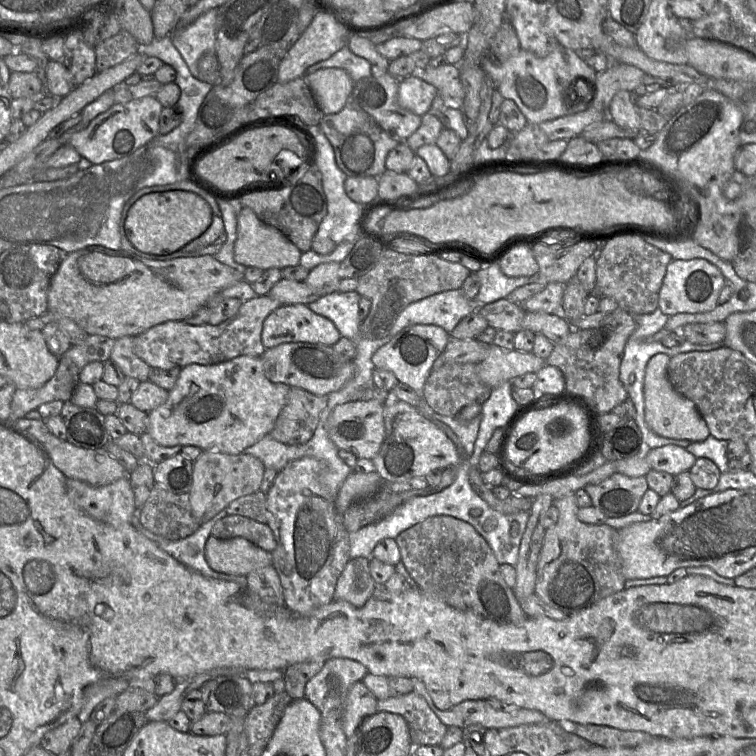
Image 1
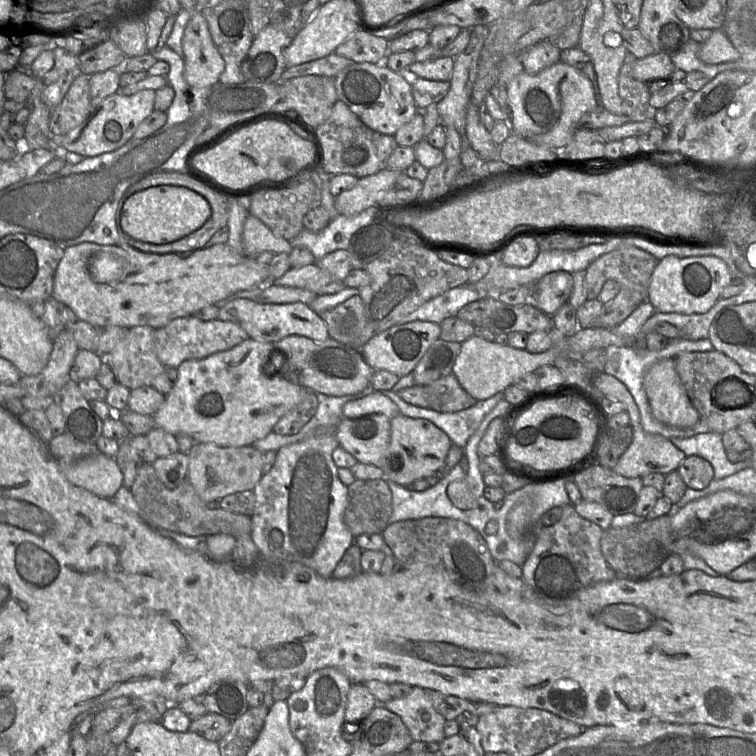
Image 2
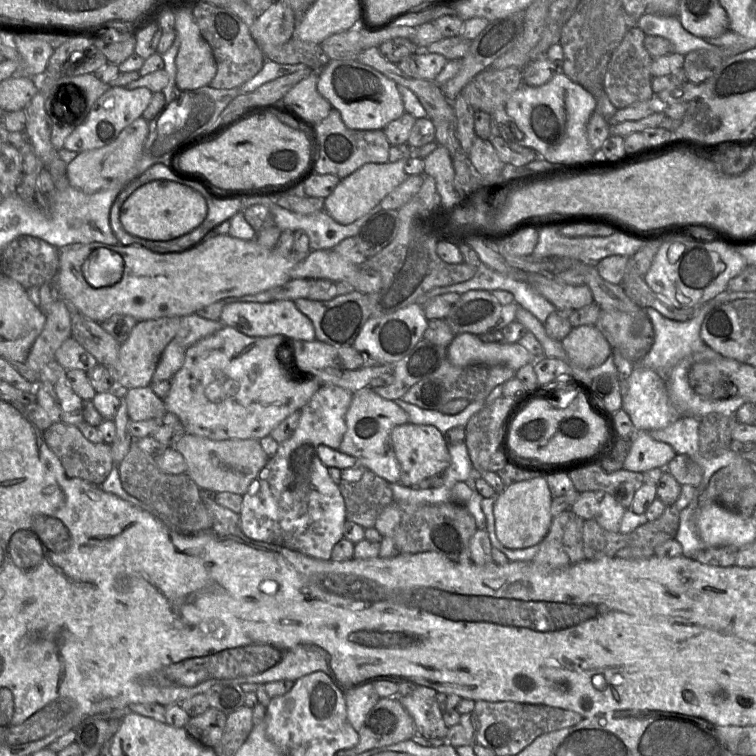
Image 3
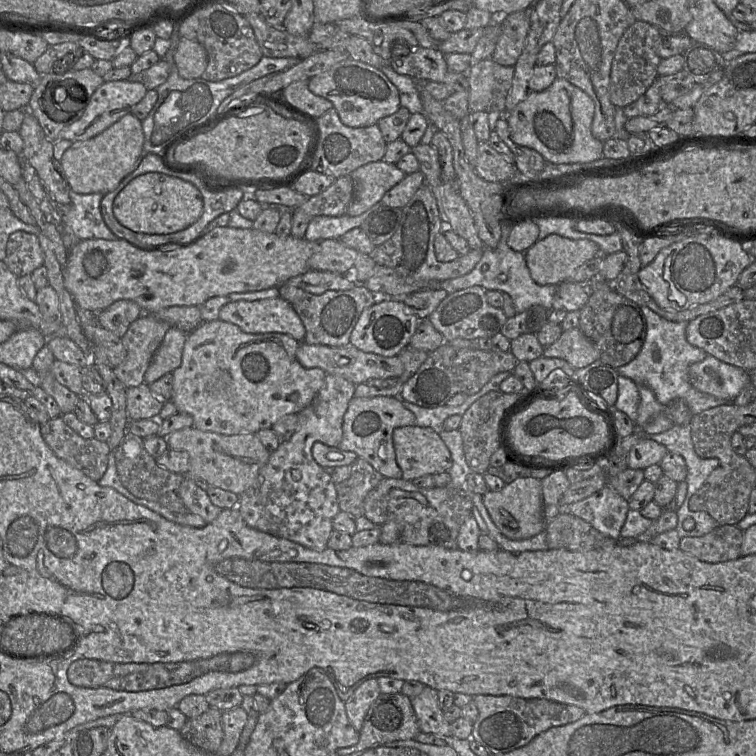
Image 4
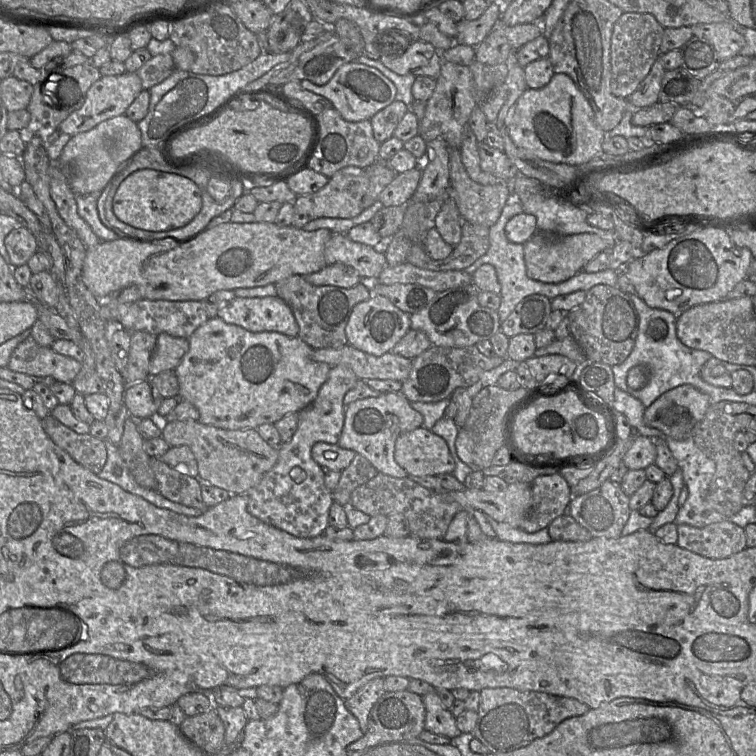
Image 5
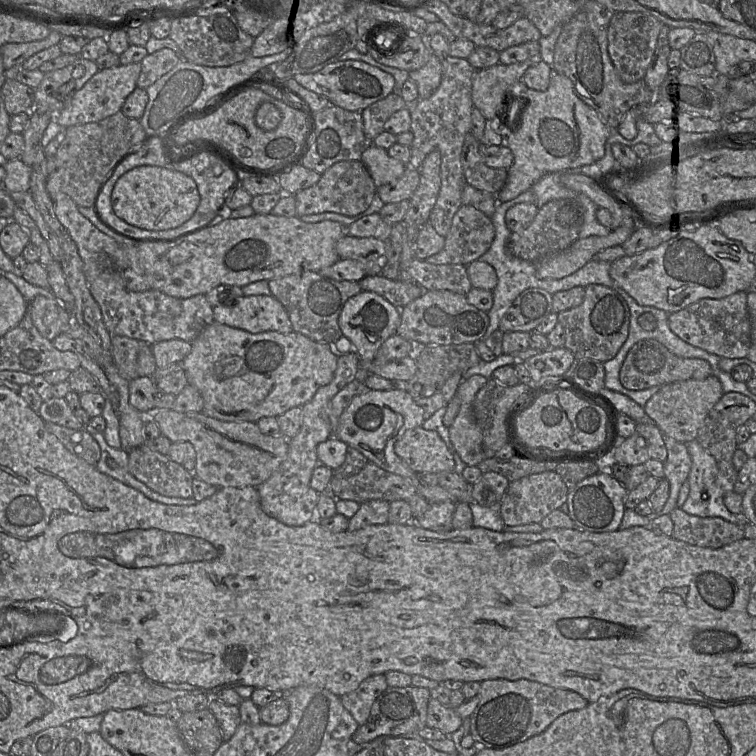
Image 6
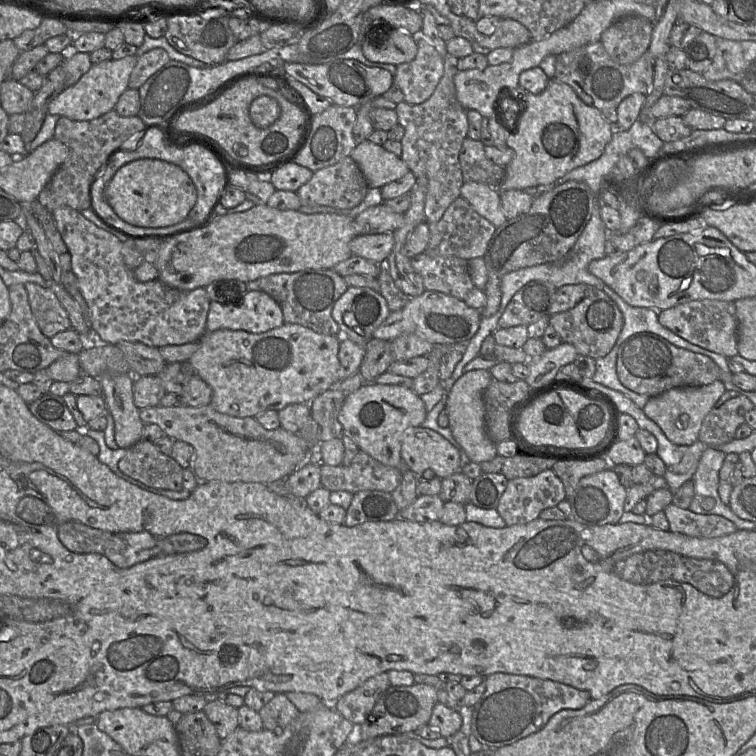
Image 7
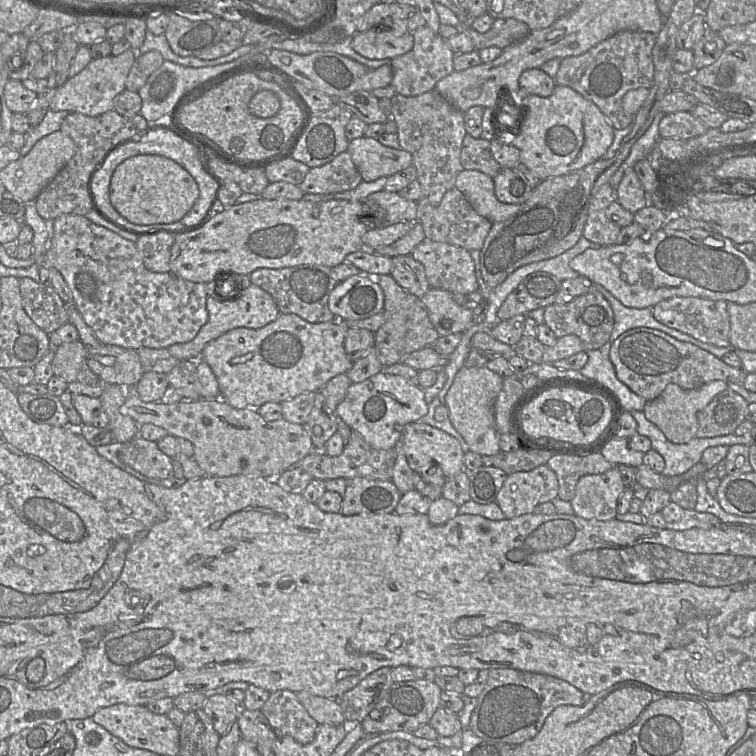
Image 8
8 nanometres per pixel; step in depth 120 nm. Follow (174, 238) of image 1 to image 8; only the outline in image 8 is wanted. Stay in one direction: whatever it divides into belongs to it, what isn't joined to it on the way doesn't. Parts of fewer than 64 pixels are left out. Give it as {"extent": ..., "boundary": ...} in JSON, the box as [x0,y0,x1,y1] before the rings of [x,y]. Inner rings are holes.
{"extent":[110,154,199,225],"boundary":[[[140,154],[120,163],[110,181],[110,202],[129,222],[138,225],[179,222],[199,197],[194,178],[174,160],[154,154]]]}

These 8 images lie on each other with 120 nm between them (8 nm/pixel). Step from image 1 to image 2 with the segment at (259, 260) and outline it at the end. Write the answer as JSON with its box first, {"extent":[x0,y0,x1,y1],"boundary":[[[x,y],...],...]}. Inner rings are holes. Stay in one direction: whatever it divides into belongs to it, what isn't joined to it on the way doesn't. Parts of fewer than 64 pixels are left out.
{"extent":[242,214,293,257],"boundary":[[[248,214],[242,232],[244,254],[255,257],[262,252],[290,254],[293,246],[289,240],[275,235],[261,220]]]}

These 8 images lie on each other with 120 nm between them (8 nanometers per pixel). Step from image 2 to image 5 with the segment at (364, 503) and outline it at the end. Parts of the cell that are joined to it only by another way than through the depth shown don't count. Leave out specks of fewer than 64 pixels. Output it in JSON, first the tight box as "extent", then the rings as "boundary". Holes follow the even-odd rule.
{"extent":[332,454,378,507],"boundary":[[[356,454],[351,464],[341,471],[341,477],[332,492],[334,502],[344,507],[350,505],[352,492],[378,474],[378,470],[362,455]]]}

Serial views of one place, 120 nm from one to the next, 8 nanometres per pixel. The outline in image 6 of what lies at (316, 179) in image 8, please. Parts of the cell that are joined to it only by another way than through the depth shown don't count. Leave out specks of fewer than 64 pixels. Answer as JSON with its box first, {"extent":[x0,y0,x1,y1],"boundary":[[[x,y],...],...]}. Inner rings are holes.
{"extent":[294,160,376,217],"boundary":[[[360,160],[340,161],[322,173],[315,185],[300,190],[294,195],[296,216],[302,217],[323,212],[355,216],[368,209],[376,195],[376,190],[369,172]]]}

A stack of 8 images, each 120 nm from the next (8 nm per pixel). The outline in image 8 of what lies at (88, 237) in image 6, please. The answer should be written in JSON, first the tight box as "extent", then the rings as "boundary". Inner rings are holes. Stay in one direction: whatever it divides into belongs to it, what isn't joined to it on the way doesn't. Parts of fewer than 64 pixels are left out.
{"extent":[45,214,208,349],"boundary":[[[64,214],[53,220],[51,246],[45,266],[56,268],[67,283],[74,304],[97,340],[127,349],[160,349],[190,342],[208,320],[206,283],[185,280],[171,272],[146,269],[135,244],[82,215]]]}

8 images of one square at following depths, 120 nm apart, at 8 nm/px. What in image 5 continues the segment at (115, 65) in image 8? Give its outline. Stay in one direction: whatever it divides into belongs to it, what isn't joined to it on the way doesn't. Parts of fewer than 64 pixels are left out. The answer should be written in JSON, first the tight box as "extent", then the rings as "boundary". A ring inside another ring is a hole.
{"extent":[59,72,143,136],"boundary":[[[136,72],[121,75],[101,76],[88,89],[82,106],[72,112],[60,125],[59,131],[70,136],[86,132],[112,117],[124,115],[127,108],[143,90],[141,79]]]}

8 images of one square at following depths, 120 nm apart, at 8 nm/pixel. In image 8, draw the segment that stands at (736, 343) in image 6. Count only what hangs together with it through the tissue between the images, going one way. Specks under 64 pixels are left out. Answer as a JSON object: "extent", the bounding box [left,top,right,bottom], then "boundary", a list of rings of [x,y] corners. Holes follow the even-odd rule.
{"extent":[652,296,730,347],"boundary":[[[674,296],[657,303],[652,308],[652,313],[657,321],[687,333],[701,342],[717,347],[730,347],[730,321],[725,300]]]}

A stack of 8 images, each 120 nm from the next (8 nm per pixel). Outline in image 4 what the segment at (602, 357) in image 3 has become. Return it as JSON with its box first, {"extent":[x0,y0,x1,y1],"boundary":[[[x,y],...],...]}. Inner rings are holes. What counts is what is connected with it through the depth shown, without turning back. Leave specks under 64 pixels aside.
{"extent":[543,328,600,370],"boundary":[[[574,328],[564,331],[554,344],[545,347],[543,357],[563,359],[575,370],[582,370],[598,362],[600,353],[579,328]]]}

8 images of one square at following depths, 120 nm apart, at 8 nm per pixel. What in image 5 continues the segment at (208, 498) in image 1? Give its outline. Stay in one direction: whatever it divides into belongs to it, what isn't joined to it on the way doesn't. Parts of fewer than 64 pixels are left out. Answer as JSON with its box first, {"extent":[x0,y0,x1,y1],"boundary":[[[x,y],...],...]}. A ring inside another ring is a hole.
{"extent":[161,420,279,494],"boundary":[[[199,420],[161,421],[161,437],[170,447],[188,446],[198,466],[198,478],[231,494],[246,494],[276,464],[279,449],[270,446],[254,428],[228,430]]]}

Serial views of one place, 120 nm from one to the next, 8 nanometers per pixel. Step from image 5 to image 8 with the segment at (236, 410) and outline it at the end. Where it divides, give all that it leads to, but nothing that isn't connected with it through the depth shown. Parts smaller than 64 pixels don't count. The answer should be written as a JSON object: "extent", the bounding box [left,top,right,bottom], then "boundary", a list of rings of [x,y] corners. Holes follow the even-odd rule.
{"extent":[199,314,353,409],"boundary":[[[279,314],[276,320],[265,325],[264,327],[258,329],[238,327],[232,329],[220,337],[209,342],[203,349],[199,359],[205,361],[211,370],[213,371],[220,389],[220,398],[230,404],[232,407],[237,409],[243,408],[254,408],[258,409],[260,406],[267,402],[285,402],[287,400],[293,399],[298,395],[308,393],[308,392],[318,392],[324,385],[333,377],[339,374],[346,374],[353,365],[353,361],[349,359],[348,355],[344,349],[344,342],[346,338],[346,327],[345,325],[335,319],[332,322],[320,322],[320,323],[310,323],[302,319],[296,314]]]}

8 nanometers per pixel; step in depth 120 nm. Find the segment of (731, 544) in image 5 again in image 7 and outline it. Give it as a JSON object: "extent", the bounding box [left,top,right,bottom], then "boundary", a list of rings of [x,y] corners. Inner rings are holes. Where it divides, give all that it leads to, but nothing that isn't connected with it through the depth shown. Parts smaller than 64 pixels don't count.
{"extent":[664,504,738,538],"boundary":[[[674,504],[668,505],[664,513],[669,530],[696,538],[714,538],[732,534],[738,530],[733,522],[720,515],[702,515]]]}

